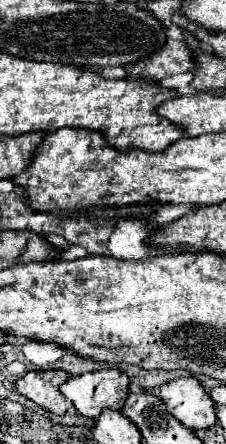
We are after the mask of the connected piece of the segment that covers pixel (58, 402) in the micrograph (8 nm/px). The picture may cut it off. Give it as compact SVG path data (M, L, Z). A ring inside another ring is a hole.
M32 370L16 382L16 390L52 414L64 414L70 402L60 394L60 384L68 380L64 370Z

